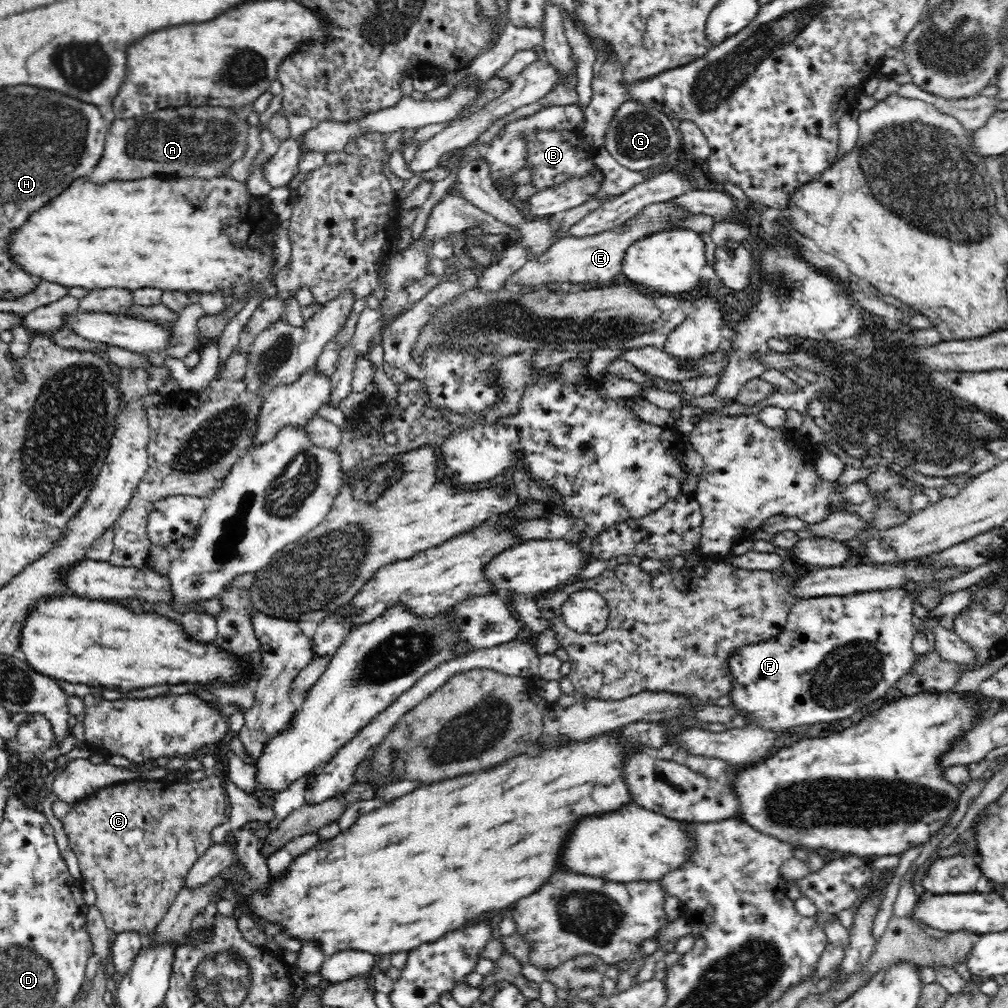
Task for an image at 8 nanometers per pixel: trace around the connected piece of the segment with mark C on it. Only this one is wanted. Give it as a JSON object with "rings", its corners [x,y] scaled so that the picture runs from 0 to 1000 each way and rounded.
{"rings":[[[210,767],[188,778],[144,772],[122,775],[73,797],[69,806],[60,813],[69,842],[79,856],[80,874],[93,882],[94,897],[109,924],[119,927],[134,923],[145,932],[162,913],[175,888],[182,882],[187,864],[210,838],[210,821],[224,815],[225,791],[220,775]]]}

